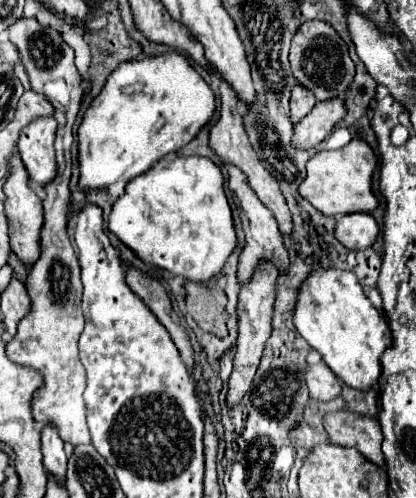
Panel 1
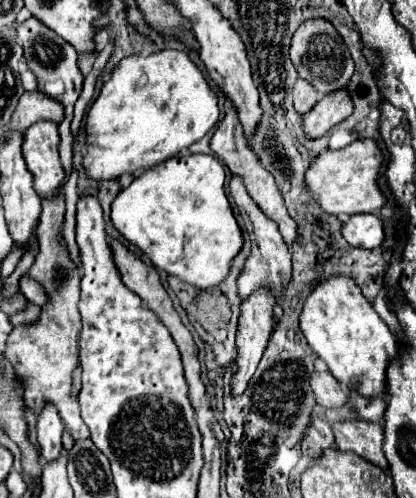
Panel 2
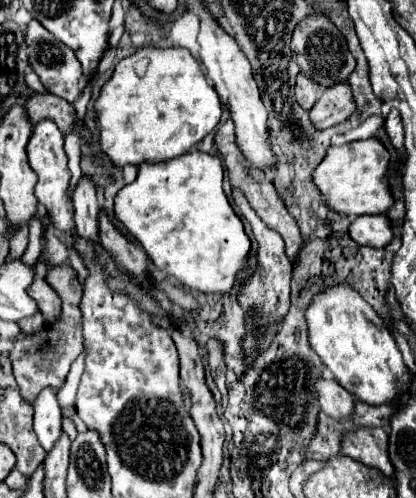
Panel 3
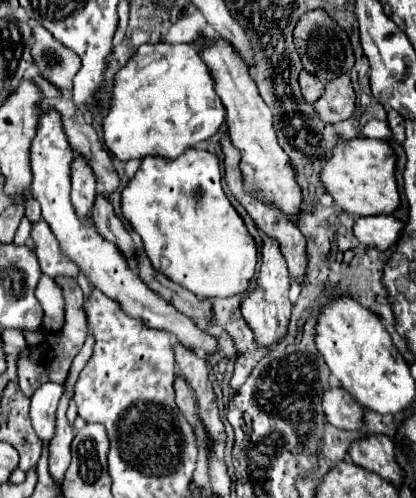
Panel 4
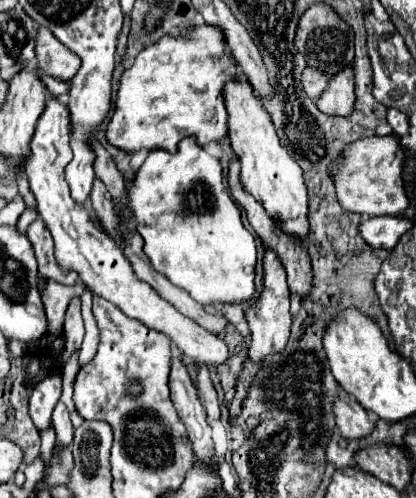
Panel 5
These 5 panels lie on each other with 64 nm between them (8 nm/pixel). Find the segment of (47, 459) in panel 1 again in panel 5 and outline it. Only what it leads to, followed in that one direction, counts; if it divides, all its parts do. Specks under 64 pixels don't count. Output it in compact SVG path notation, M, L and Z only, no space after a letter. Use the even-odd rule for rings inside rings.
M52 374L34 386L30 394L30 416L38 430L48 428L60 392L62 392L62 374Z

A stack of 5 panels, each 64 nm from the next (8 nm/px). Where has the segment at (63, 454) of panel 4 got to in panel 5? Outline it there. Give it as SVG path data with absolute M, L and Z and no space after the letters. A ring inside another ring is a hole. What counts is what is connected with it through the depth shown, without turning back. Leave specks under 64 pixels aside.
M62 402L56 404L54 408L54 414L52 414L52 424L56 428L56 442L60 444L70 444L72 442L72 436L74 436L74 426L68 416L68 410Z

